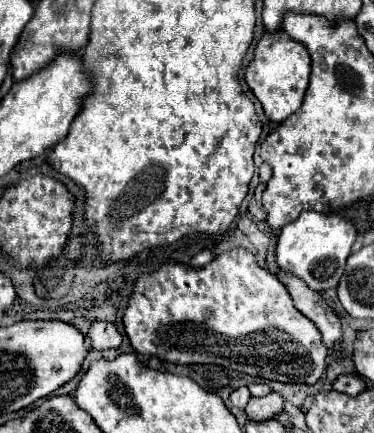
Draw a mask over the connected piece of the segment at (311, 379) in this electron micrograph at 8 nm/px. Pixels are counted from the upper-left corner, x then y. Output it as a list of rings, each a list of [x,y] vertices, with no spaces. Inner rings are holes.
[[[244,248],[224,252],[200,270],[192,270],[186,264],[164,264],[158,272],[142,276],[124,312],[124,326],[134,350],[164,362],[218,364],[264,380],[308,386],[316,384],[326,372],[328,348],[322,344],[318,328],[294,308],[284,284],[260,268],[256,258]]]

